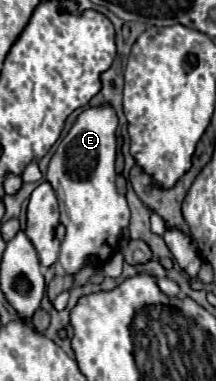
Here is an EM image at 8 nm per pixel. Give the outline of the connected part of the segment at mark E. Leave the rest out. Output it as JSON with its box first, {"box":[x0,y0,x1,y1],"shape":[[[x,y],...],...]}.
{"box":[45,104,129,274],"shape":[[[101,104],[85,108],[51,156],[45,180],[59,198],[61,224],[67,228],[59,256],[67,274],[75,274],[93,258],[105,262],[117,250],[119,234],[129,224],[127,200],[115,188],[117,124],[119,120],[113,106]]]}

